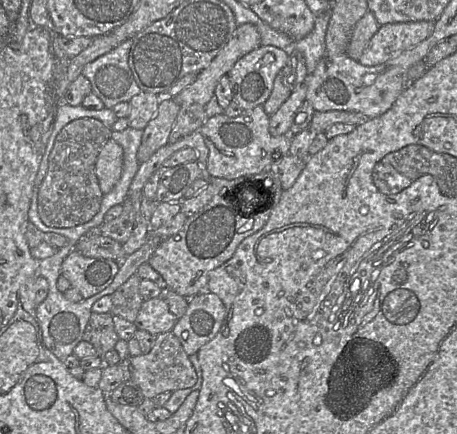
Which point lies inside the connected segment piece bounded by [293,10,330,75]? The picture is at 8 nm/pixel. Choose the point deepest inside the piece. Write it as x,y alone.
312,47

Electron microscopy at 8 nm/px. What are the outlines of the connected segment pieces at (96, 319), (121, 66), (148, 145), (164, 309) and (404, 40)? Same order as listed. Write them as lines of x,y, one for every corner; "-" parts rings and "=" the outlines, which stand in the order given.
92,312
86,325
83,340
91,343
102,357
109,350
114,349
119,340
113,323
113,315
108,313
=
132,38
126,39
110,52
88,63
82,70
91,83
91,89
104,107
111,109
121,102
129,102
142,90
129,67
=
163,97
158,110
143,130
137,152
138,162
147,161
158,149
168,144
168,138
176,122
180,105
172,97
=
156,297
143,301
134,324
139,330
159,335
171,331
177,320
169,310
167,301
=
433,21
399,22
381,25
370,39
358,62
365,66
382,64
414,48
434,30

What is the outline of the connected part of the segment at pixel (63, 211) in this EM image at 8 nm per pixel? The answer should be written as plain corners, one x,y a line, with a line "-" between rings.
85,117
71,121
57,135
49,155
47,173
38,187
38,213
49,227
74,227
91,220
99,211
103,193
95,165
111,130
100,120

